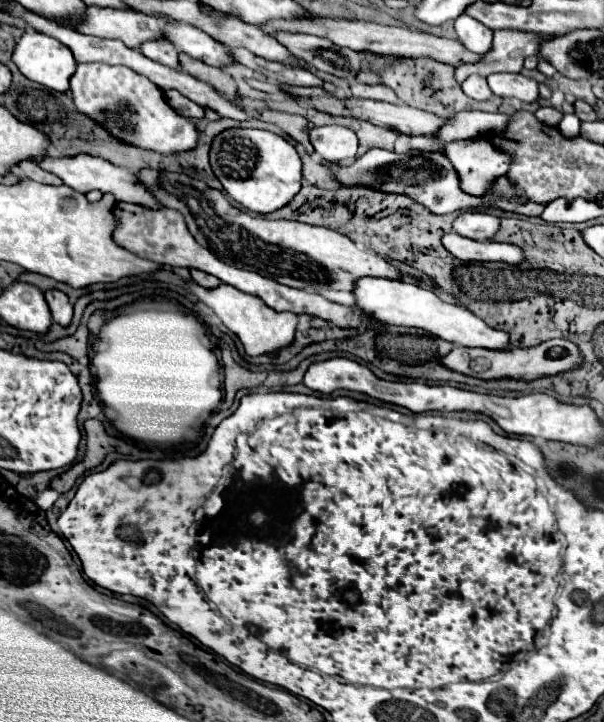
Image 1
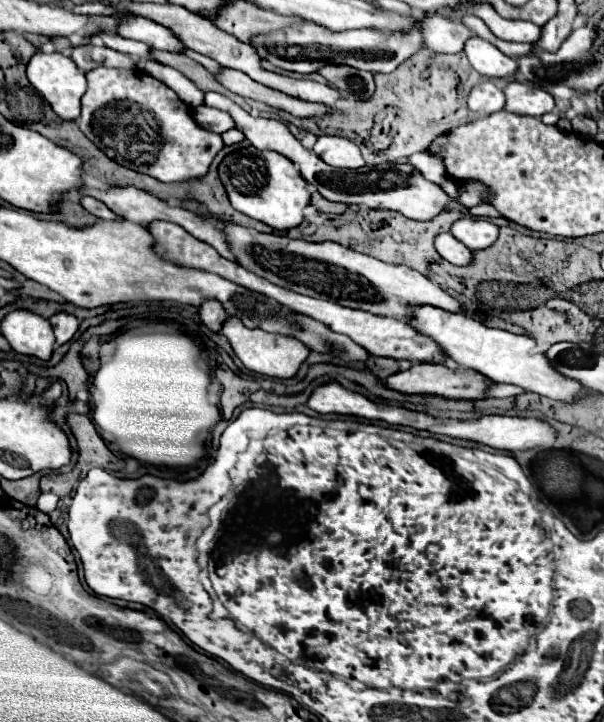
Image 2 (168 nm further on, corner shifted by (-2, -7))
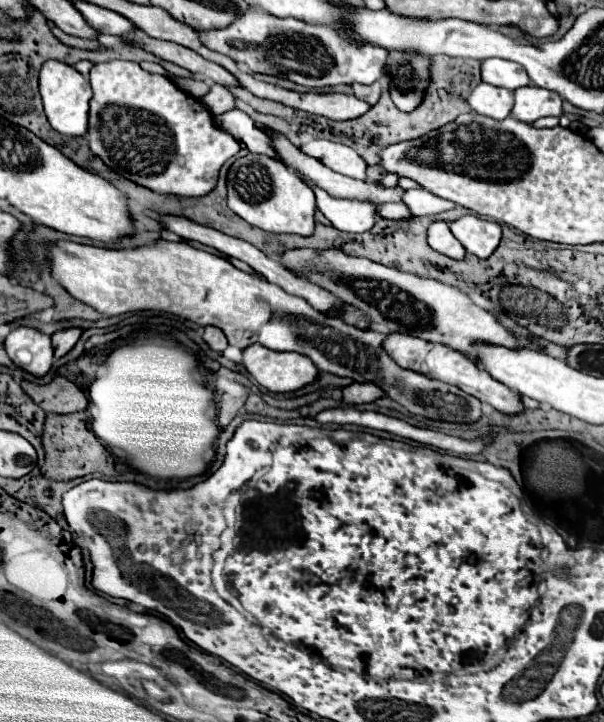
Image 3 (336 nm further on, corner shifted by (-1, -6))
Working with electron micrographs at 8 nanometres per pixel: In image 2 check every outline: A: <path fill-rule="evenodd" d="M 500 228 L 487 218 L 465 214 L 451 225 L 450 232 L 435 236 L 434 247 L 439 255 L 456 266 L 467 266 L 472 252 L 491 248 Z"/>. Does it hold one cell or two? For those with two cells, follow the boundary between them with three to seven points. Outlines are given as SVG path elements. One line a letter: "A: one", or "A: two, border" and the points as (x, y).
A: two, border (449, 232), (461, 241), (472, 251)

